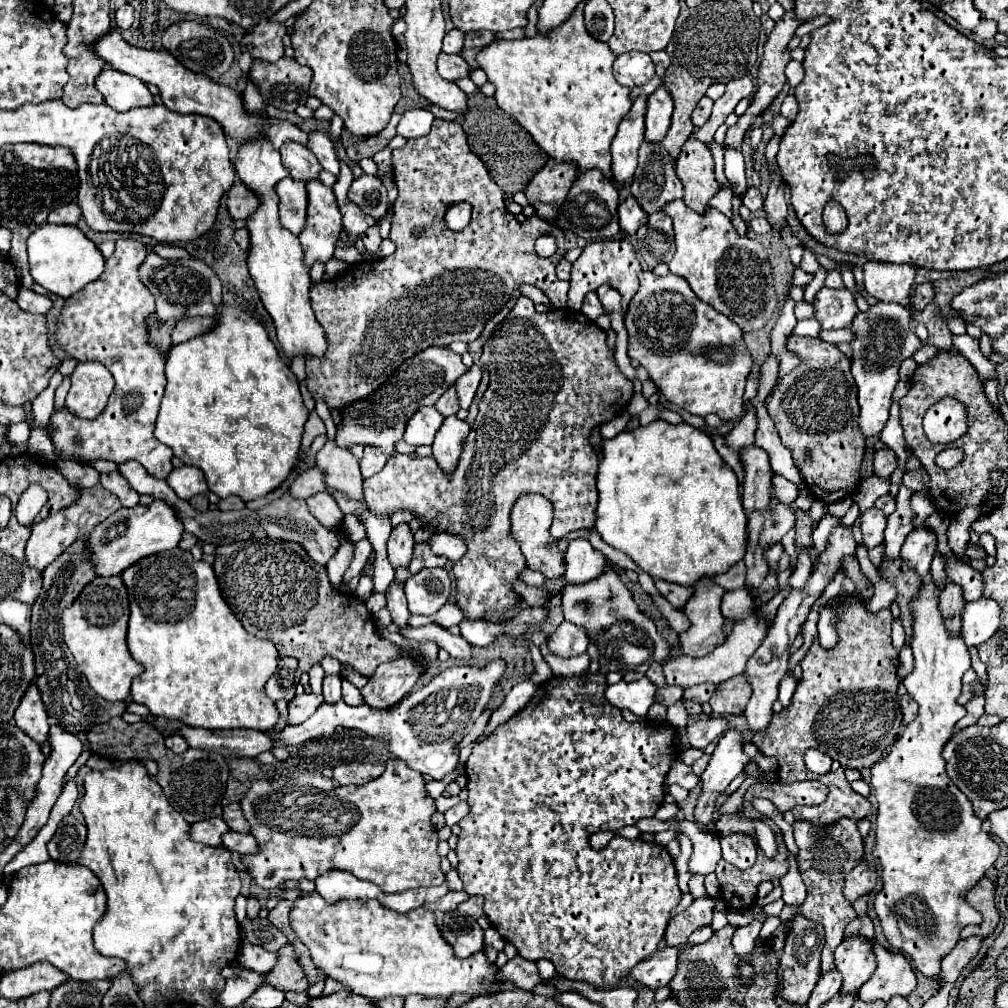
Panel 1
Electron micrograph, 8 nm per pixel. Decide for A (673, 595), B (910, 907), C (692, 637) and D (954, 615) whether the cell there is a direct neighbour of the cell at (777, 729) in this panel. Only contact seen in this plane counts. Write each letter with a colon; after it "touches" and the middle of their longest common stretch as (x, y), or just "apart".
A: apart
B: touches (889, 748)
C: apart
D: apart

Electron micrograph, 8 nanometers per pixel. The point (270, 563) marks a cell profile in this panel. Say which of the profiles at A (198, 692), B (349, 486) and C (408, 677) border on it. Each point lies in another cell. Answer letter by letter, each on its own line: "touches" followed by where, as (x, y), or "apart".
A: touches (238, 618)
B: apart
C: touches (389, 660)

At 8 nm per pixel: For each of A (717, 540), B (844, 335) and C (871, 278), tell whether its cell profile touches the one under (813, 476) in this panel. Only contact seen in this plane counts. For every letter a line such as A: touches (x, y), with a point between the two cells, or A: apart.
A: apart
B: touches (826, 341)
C: apart

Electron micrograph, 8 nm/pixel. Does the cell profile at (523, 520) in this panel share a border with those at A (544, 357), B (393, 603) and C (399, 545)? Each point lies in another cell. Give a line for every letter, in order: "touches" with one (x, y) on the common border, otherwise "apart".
A: touches (549, 527)
B: apart
C: apart

